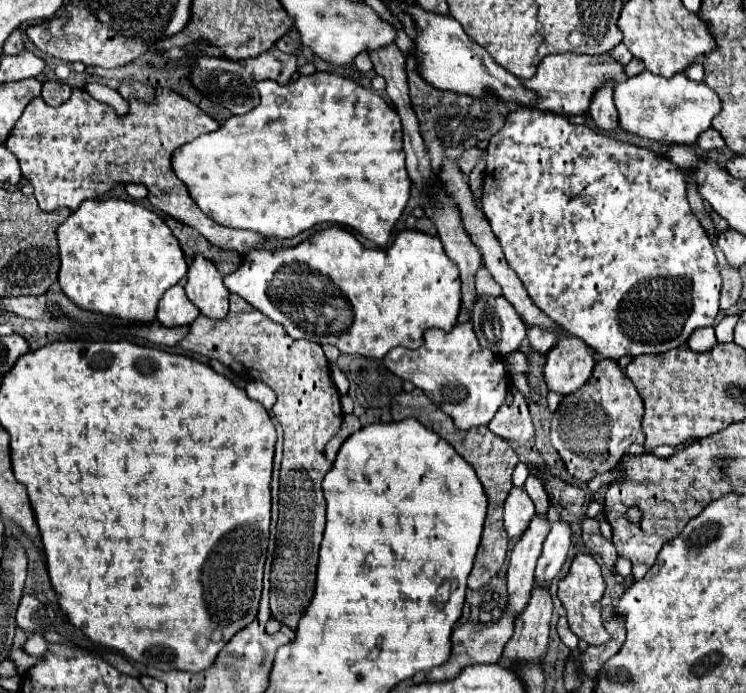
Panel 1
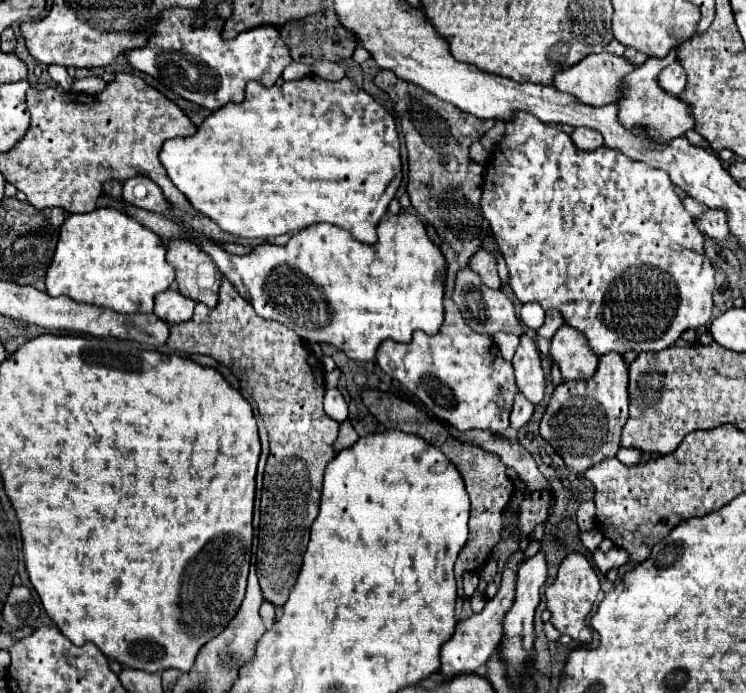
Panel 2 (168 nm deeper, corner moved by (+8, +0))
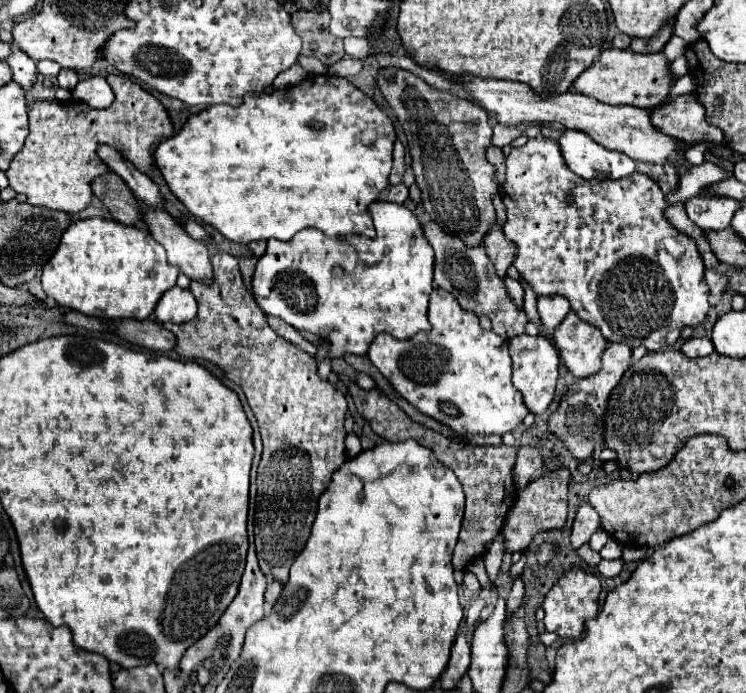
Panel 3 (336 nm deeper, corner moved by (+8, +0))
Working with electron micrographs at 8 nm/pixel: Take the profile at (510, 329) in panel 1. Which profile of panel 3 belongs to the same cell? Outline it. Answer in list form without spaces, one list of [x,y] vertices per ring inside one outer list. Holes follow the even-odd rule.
[[[428,223],[424,225],[424,235],[430,241],[430,245],[434,247],[436,253],[436,261],[434,261],[434,281],[440,289],[456,295],[458,303],[462,309],[472,311],[474,315],[482,317],[490,317],[492,321],[492,331],[496,335],[500,335],[504,341],[510,341],[516,335],[524,333],[524,327],[528,323],[526,313],[516,307],[512,303],[512,299],[508,297],[502,279],[492,271],[492,263],[490,259],[484,255],[484,247],[474,247],[474,249],[466,249],[464,243],[460,243],[460,239],[446,235],[436,223]]]

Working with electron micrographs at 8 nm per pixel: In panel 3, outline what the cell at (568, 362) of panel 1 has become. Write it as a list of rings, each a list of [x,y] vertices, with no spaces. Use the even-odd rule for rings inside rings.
[[[570,311],[554,331],[554,345],[566,369],[576,379],[584,379],[600,371],[602,353],[608,341],[604,341],[596,327],[580,321],[574,311]]]

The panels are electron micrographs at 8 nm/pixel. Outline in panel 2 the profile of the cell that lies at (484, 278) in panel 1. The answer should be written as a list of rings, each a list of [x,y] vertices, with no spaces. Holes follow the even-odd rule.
[[[480,247],[476,251],[476,255],[470,259],[470,267],[482,277],[482,281],[492,287],[492,289],[500,289],[500,277],[498,277],[498,269],[496,269],[496,257]]]

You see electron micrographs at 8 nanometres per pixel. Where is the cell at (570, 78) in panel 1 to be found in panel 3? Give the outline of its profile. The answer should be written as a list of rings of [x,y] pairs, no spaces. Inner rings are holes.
[[[606,49],[600,57],[572,83],[572,87],[588,97],[594,97],[600,103],[608,105],[634,105],[640,109],[654,109],[670,93],[672,81],[668,77],[668,59],[664,53],[652,55],[638,55],[632,51],[620,49]]]

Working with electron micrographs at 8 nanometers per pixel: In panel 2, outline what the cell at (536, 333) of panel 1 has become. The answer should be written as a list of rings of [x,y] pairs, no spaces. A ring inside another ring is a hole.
[[[546,311],[546,319],[544,319],[544,325],[538,329],[538,335],[552,339],[552,335],[562,327],[562,323],[564,323],[564,317],[560,315],[560,311]]]

